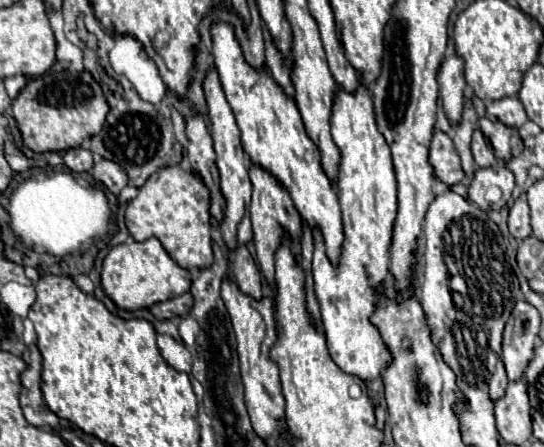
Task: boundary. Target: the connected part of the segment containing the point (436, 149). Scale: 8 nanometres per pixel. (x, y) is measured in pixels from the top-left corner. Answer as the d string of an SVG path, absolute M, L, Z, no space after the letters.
M435 131L435 135L433 135L429 163L433 165L437 179L443 181L445 185L453 187L457 183L463 183L465 173L461 167L461 159L455 151L453 139L449 135L445 135L443 131Z

